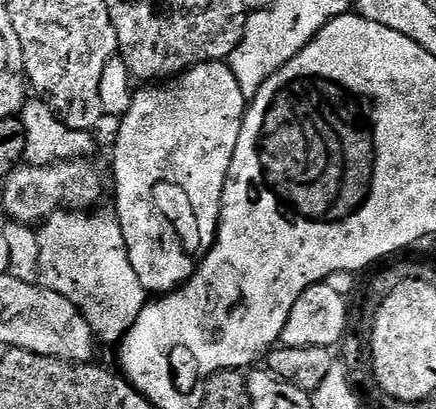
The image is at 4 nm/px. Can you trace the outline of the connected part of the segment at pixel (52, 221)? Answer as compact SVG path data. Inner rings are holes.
M59 210L53 216L46 217L37 229L40 280L51 293L63 296L79 309L99 341L118 342L132 326L143 306L148 303L148 293L142 287L140 278L136 278L136 270L132 270L132 262L126 249L122 228L118 225L117 215L85 215L88 214L82 210Z

